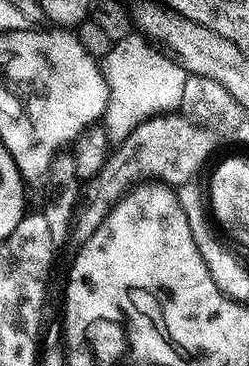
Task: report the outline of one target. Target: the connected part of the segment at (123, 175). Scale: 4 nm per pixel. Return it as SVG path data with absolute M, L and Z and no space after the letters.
M178 113L157 114L146 118L124 142L118 143L108 153L100 170L86 179L81 186L81 197L71 223L69 242L78 248L97 232L97 228L107 219L107 214L119 202L119 199L140 180L158 180L172 188L178 188L192 181L195 173L203 166L203 161L211 154L211 142L208 131L188 122Z

